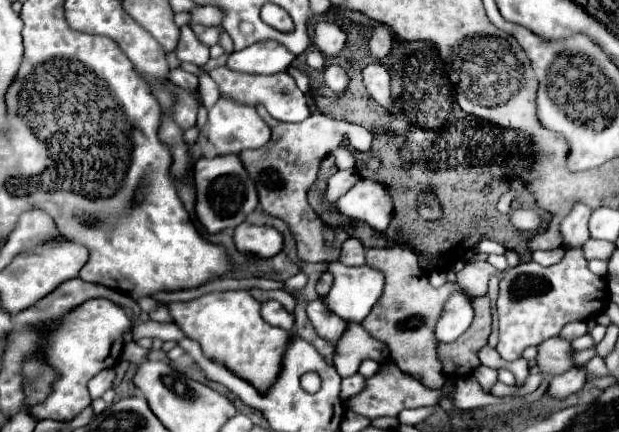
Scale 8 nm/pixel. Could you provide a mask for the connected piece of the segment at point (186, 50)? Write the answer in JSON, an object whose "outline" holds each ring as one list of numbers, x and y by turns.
{"outline":[[182,26,180,28,180,42,178,42,178,60,182,62,192,62,196,66,204,66,210,56,208,56,208,48,202,46,202,42,198,42,198,38,194,36,194,32,190,30,190,26]]}

